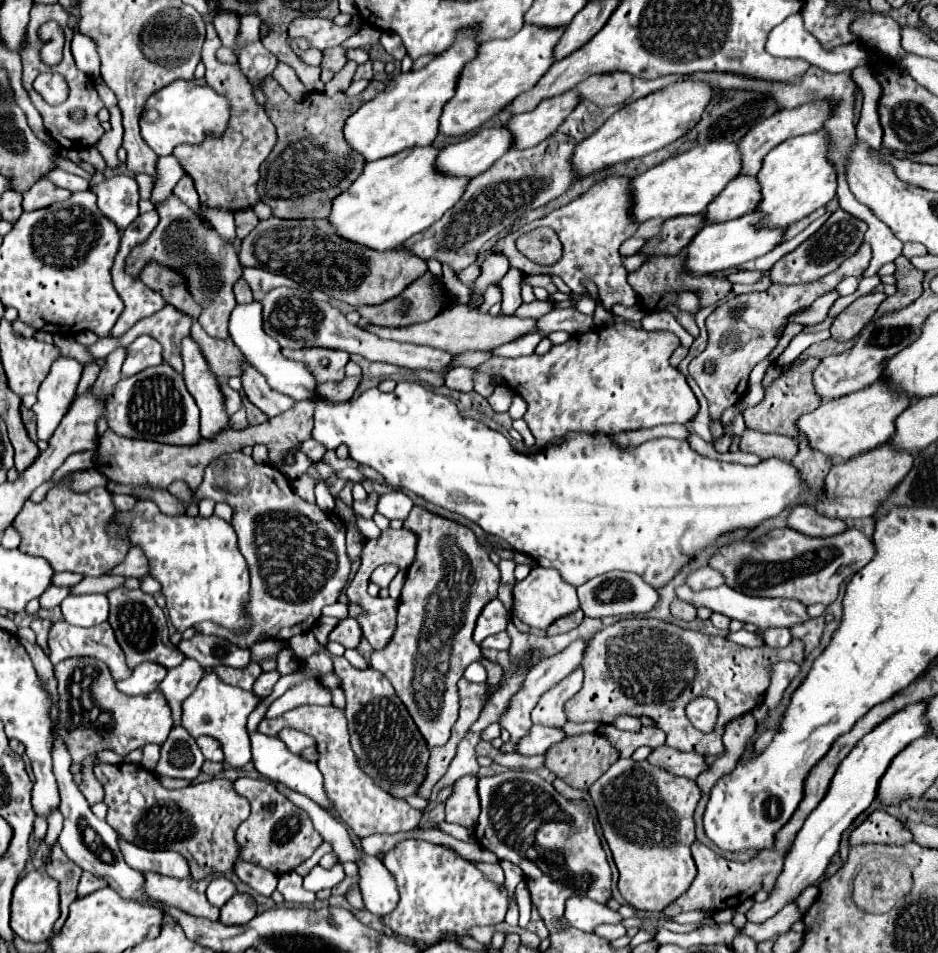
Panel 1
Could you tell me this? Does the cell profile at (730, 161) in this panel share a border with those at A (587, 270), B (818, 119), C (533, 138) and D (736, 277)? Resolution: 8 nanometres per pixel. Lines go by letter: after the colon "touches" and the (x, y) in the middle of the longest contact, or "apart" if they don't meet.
A: touches (632, 203)
B: touches (740, 156)
C: apart
D: apart

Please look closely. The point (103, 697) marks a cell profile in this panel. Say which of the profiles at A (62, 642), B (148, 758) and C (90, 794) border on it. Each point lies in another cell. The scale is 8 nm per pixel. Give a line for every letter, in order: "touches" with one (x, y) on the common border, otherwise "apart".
A: touches (91, 657)
B: touches (149, 744)
C: touches (87, 755)

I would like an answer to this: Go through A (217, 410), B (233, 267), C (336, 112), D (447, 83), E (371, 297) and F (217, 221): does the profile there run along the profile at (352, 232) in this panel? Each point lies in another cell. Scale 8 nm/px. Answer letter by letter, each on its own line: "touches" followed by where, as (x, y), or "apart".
A: apart
B: apart
C: touches (346, 189)
D: touches (399, 152)
E: touches (359, 242)
F: apart

